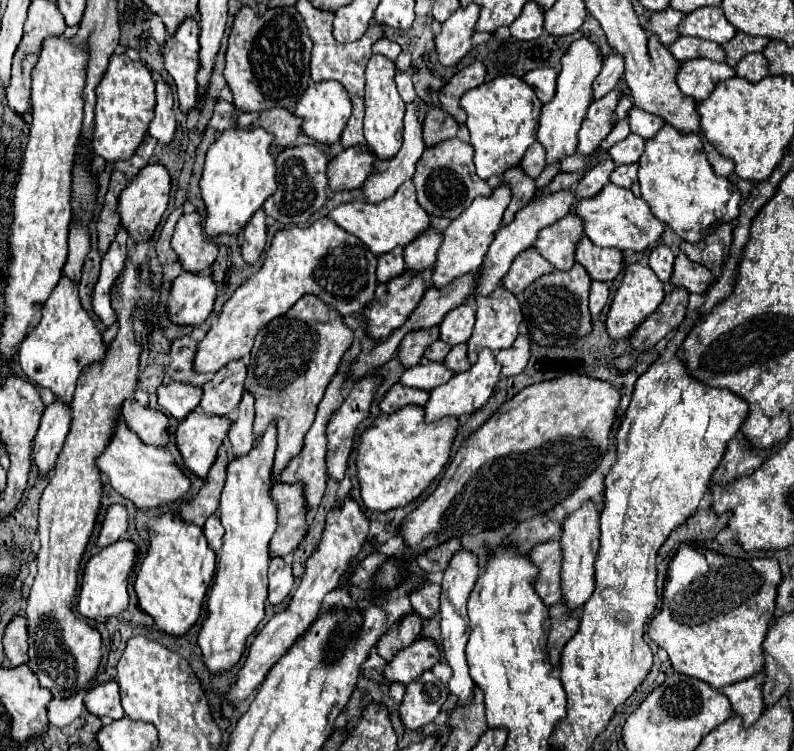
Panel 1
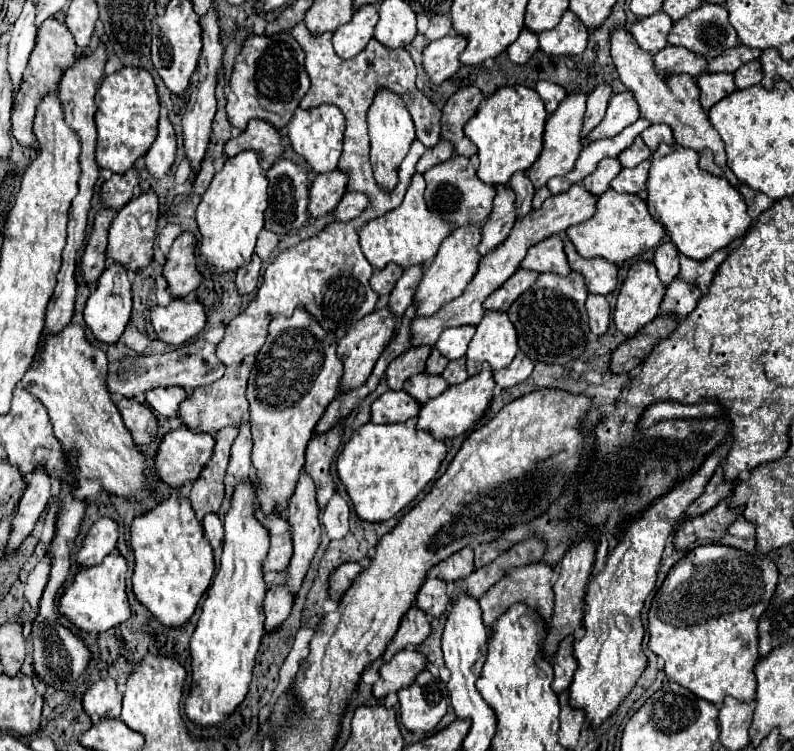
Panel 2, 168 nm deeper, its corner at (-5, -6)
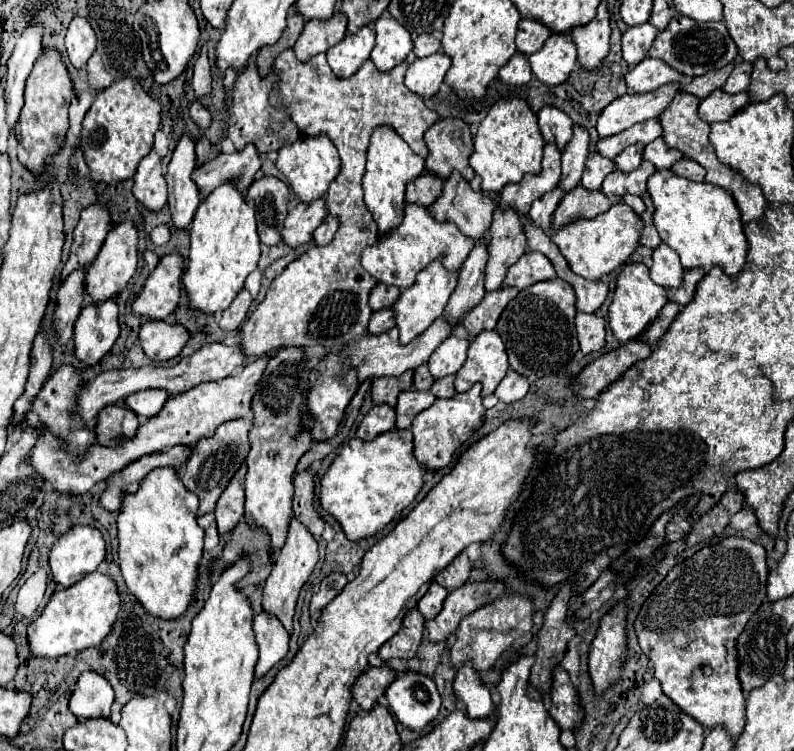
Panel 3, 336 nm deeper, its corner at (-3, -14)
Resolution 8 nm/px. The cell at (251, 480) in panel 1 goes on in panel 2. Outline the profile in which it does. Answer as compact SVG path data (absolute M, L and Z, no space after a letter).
M238 482L230 498L230 508L224 514L226 538L220 570L206 592L202 614L190 640L192 692L186 700L186 716L200 726L218 724L244 700L252 680L260 638L264 634L264 620L266 630L278 628L288 618L294 604L294 594L284 584L270 590L266 588L262 562L266 560L270 548L270 532L256 520L256 506L256 482Z

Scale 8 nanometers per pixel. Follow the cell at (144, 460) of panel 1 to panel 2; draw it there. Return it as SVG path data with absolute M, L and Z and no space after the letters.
M68 324L58 334L48 334L44 338L42 348L22 378L22 386L48 408L54 434L62 442L64 452L76 452L74 460L78 462L80 478L102 482L104 490L114 496L150 500L154 498L154 490L148 486L146 478L146 468L150 468L150 464L126 430L110 398L106 376L106 354L88 342L80 324Z

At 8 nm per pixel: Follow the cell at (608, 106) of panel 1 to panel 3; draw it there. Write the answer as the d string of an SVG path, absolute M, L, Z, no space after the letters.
M674 82L660 86L660 90L654 90L652 94L624 94L616 98L616 102L610 102L604 114L600 114L598 118L600 138L614 136L640 120L660 116L680 88L682 84Z

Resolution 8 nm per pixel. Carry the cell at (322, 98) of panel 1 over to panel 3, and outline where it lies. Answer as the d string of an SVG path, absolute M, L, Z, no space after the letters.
M298 138L298 142L294 142L292 146L284 146L278 150L276 168L282 172L284 180L290 184L298 200L310 204L328 192L328 184L340 172L340 158L336 146L332 146L328 138Z

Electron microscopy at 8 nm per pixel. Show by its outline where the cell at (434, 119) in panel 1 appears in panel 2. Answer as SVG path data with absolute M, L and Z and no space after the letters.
M442 138L436 146L432 146L432 148L428 148L428 150L424 152L424 156L422 156L422 158L418 160L418 164L416 164L416 170L418 170L420 174L424 174L430 166L436 166L438 162L444 162L444 160L448 160L448 158L452 158L452 156L454 156L454 144Z

